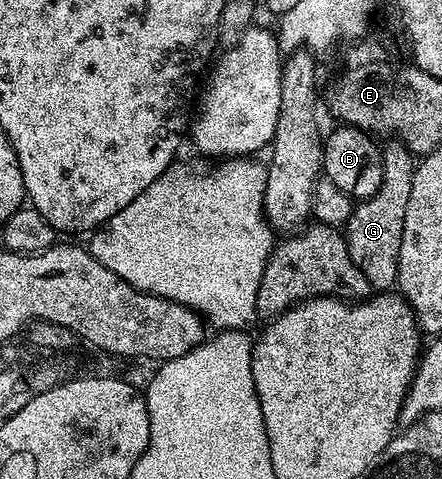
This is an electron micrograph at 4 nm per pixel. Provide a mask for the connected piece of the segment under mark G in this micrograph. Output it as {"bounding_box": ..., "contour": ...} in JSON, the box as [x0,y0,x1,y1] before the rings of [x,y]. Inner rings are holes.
{"bounding_box":[343,139,415,291],"contour":[[[393,139],[389,146],[381,149],[381,166],[383,177],[379,183],[379,191],[375,195],[358,200],[353,207],[348,221],[343,226],[343,236],[347,243],[347,251],[351,251],[351,259],[355,259],[355,267],[363,271],[370,286],[377,291],[389,291],[397,284],[397,268],[399,267],[399,243],[403,243],[403,219],[407,219],[407,199],[411,199],[411,183],[415,168],[414,154],[402,141]]]}

